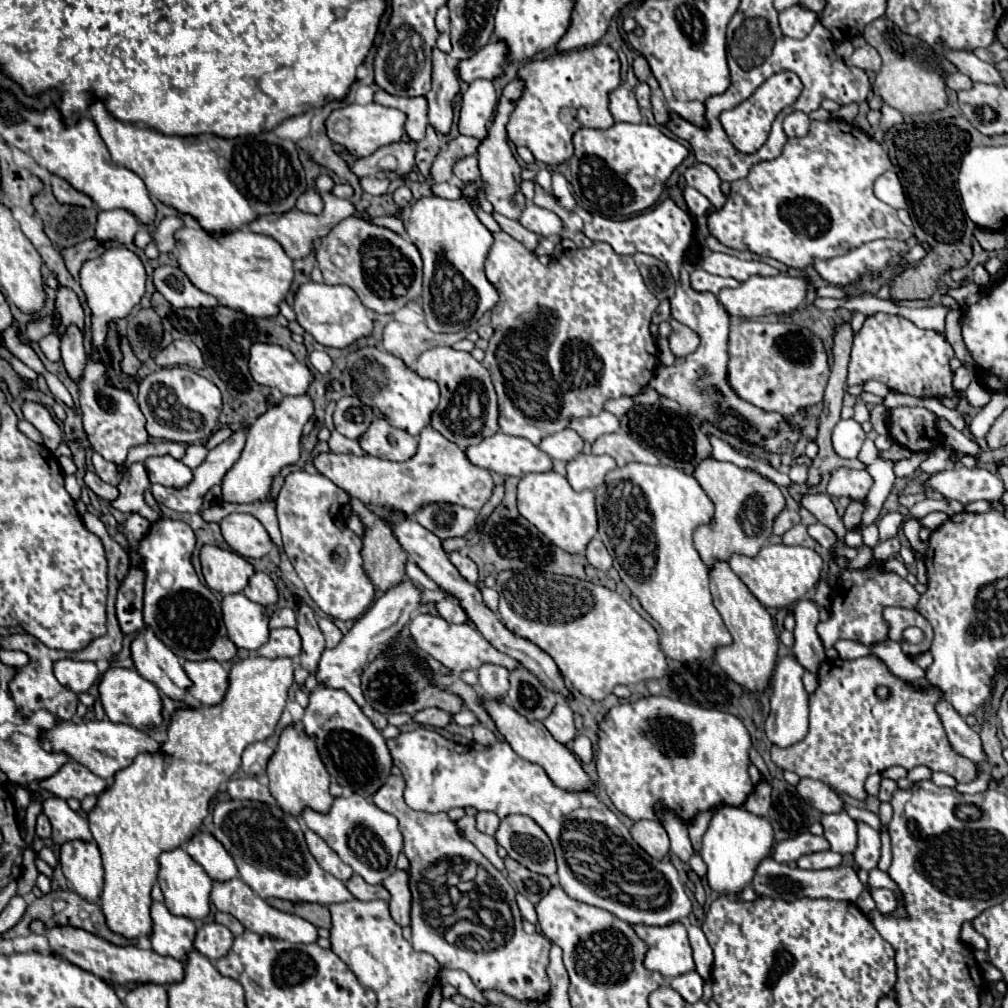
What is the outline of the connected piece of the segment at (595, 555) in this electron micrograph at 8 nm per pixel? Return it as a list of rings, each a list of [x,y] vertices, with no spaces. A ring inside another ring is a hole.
[[[598,537],[592,539],[592,543],[588,545],[588,551],[586,551],[584,555],[586,555],[586,559],[588,559],[596,569],[600,569],[600,571],[608,571],[608,569],[612,567],[612,557],[610,557],[610,553],[606,551],[604,543],[602,543]]]

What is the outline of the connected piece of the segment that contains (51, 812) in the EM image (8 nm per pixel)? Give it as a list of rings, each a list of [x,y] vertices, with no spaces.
[[[60,797],[44,799],[42,807],[44,807],[42,811],[48,815],[48,819],[52,823],[56,845],[64,845],[68,841],[88,843],[92,839],[88,821],[84,817],[80,817],[76,811],[72,811],[64,799],[60,799]]]

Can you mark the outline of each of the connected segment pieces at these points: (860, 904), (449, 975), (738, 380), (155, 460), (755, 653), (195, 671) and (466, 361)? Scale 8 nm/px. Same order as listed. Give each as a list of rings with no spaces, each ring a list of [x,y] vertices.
[[[867,890],[860,895],[855,904],[865,914],[876,908],[875,902]]]
[[[440,969],[438,973],[438,979],[440,983],[450,983],[458,989],[458,993],[462,993],[464,997],[472,999],[472,1001],[478,1001],[482,1005],[488,1005],[488,1001],[482,997],[482,991],[474,987],[472,979],[464,973],[464,971],[450,971],[450,969]]]
[[[742,321],[736,323],[730,331],[730,363],[728,363],[728,381],[732,389],[748,403],[764,411],[780,411],[782,415],[794,415],[800,409],[810,409],[814,403],[820,403],[824,397],[826,381],[830,375],[828,355],[822,339],[812,333],[808,327],[786,321]]]
[[[150,457],[146,459],[146,469],[152,483],[160,483],[164,487],[182,489],[192,481],[192,471],[182,461],[174,457]]]
[[[716,563],[710,571],[710,591],[714,605],[720,611],[726,629],[734,637],[734,643],[728,647],[716,649],[716,663],[722,671],[748,691],[764,691],[774,675],[776,655],[778,655],[778,635],[770,613],[760,605],[760,601],[748,591],[748,587],[736,577],[728,563]]]
[[[186,661],[184,671],[194,681],[190,695],[202,701],[202,705],[218,705],[224,699],[228,689],[228,671],[218,661]]]
[[[434,347],[420,355],[416,373],[440,385],[440,403],[432,413],[432,427],[458,447],[466,449],[494,435],[498,427],[498,399],[490,373],[470,353],[452,347]]]

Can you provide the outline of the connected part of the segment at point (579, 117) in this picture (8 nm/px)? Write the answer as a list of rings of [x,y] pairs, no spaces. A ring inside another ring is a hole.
[[[598,43],[594,47],[586,49],[574,49],[568,53],[554,53],[544,59],[534,59],[528,65],[518,69],[518,79],[522,81],[522,95],[514,105],[514,111],[510,113],[510,119],[506,123],[508,139],[514,145],[524,145],[532,151],[536,161],[546,165],[556,165],[572,157],[572,135],[574,131],[582,127],[592,129],[608,129],[614,125],[614,119],[608,111],[608,95],[612,89],[620,85],[620,59],[616,51],[604,43]]]

